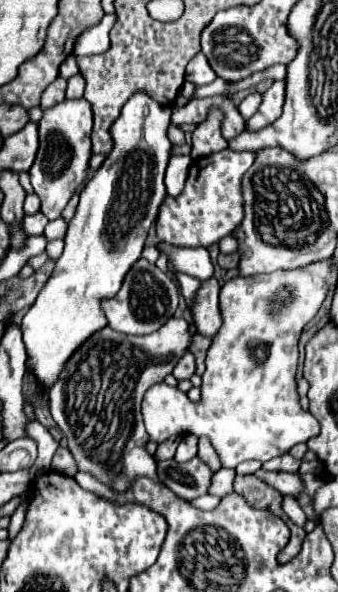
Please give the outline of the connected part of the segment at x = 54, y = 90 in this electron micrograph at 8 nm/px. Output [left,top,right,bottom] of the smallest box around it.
[42,77,66,109]

